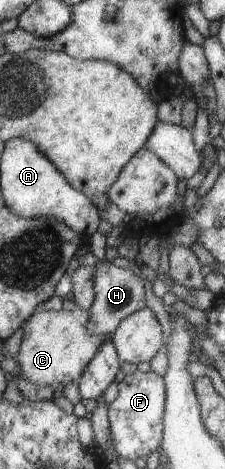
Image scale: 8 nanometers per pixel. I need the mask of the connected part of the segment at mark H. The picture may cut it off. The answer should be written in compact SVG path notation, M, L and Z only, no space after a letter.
M100 262L95 267L93 281L95 284L95 301L87 309L91 318L87 330L92 336L112 336L113 331L116 331L118 324L125 317L146 307L144 283L131 270L119 268L111 262Z

